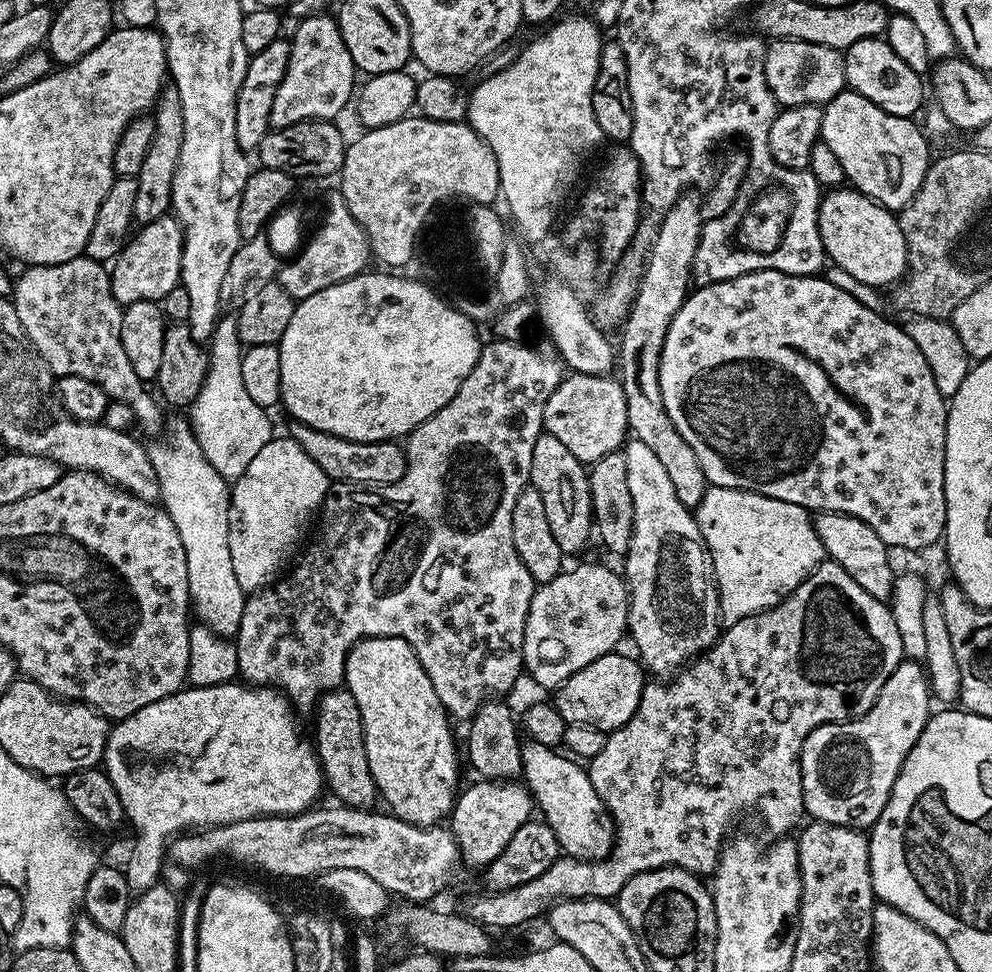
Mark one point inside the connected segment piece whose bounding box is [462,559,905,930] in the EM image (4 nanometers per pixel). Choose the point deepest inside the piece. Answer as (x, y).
(726, 733)

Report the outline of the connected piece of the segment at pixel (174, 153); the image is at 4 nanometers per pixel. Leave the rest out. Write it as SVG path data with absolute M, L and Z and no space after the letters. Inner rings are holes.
M166 86L161 90L160 97L151 109L150 119L154 122L154 139L150 142L150 150L146 150L142 170L138 170L138 174L134 177L136 193L132 219L140 226L169 215L172 207L174 174L178 166L178 158L182 154L182 134L184 133L182 102L178 98L178 90L175 86Z

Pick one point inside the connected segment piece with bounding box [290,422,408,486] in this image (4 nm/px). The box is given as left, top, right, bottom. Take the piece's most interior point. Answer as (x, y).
(365, 463)

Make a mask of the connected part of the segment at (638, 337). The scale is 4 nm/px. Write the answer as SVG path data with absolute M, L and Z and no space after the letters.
M740 150L733 154L728 166L722 174L717 175L711 185L712 190L706 198L702 198L696 190L688 190L675 200L674 206L661 217L660 228L645 261L640 282L637 284L636 296L625 317L618 340L618 379L624 385L626 394L626 414L628 415L628 431L638 442L642 442L662 462L670 482L674 482L674 491L678 493L678 502L682 506L695 510L709 488L709 482L702 466L698 462L698 454L690 450L690 442L678 434L678 426L670 422L670 414L666 414L666 406L662 402L662 386L660 385L660 355L666 330L686 301L691 283L693 258L700 240L704 222L722 215L733 205L740 193L745 178L748 156Z

